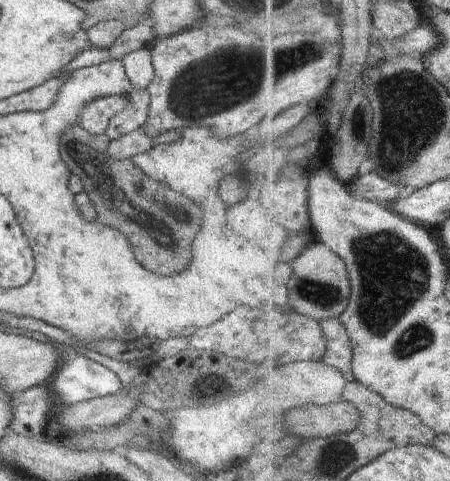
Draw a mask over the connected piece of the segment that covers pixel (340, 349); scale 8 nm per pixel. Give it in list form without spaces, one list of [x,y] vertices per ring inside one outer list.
[[[341,318],[329,319],[325,322],[325,332],[331,340],[331,352],[327,352],[325,362],[342,370],[349,383],[357,381],[354,371],[354,346],[345,323],[341,322]]]

